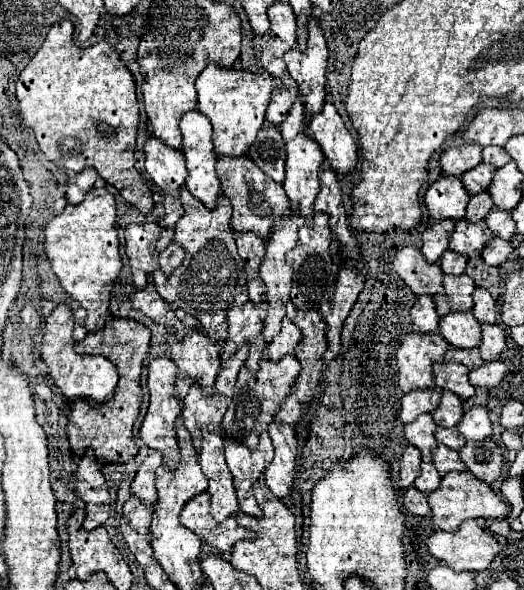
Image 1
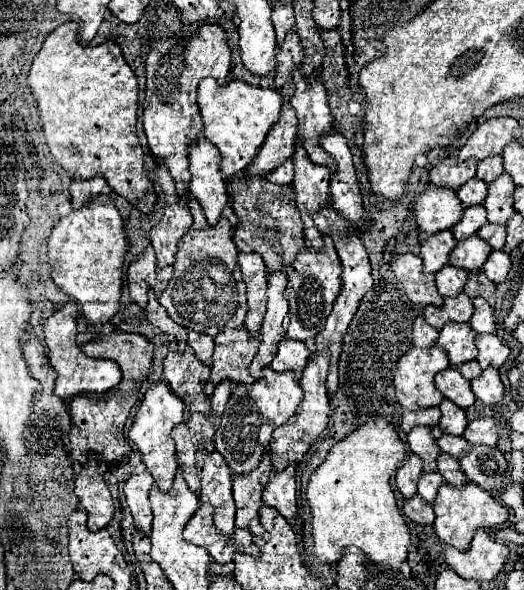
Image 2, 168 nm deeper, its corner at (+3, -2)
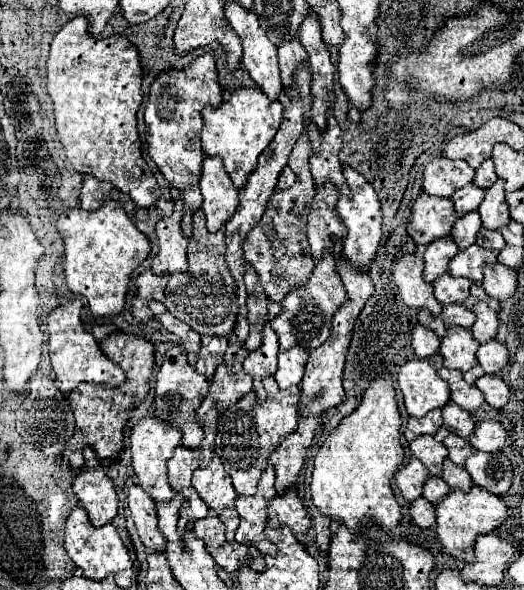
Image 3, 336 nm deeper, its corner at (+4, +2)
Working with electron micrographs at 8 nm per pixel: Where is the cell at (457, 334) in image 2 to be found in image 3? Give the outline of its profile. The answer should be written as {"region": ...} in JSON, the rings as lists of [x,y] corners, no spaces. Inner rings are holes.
{"region":[[[460,325],[448,327],[440,343],[440,355],[444,357],[444,367],[458,371],[472,369],[478,363],[476,349],[478,341],[472,337],[468,329],[462,329]]]}

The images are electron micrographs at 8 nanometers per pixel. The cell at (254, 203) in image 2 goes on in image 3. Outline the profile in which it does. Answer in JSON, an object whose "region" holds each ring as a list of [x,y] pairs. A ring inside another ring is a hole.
{"region":[[[302,133],[294,145],[296,183],[290,189],[276,189],[272,193],[270,207],[262,215],[262,221],[258,221],[258,225],[254,225],[254,229],[246,235],[246,241],[242,245],[244,259],[254,265],[260,285],[264,287],[268,299],[276,301],[276,303],[280,303],[292,287],[302,285],[314,269],[314,259],[310,255],[310,247],[308,247],[306,231],[304,231],[306,217],[310,213],[312,199],[314,199],[314,179],[312,179],[312,173],[308,167],[310,153],[312,153],[312,145],[308,141],[308,135]]]}

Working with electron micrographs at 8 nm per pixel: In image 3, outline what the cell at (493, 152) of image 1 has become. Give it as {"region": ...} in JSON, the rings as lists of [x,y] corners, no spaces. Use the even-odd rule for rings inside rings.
{"region":[[[490,159],[482,161],[482,163],[480,163],[480,167],[476,169],[474,183],[476,183],[478,187],[482,187],[482,189],[488,189],[496,179],[498,179],[498,175],[494,173],[494,163],[492,163]]]}

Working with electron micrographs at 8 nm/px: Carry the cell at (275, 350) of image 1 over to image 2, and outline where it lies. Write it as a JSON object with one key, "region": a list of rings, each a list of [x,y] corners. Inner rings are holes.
{"region":[[[281,341],[279,343],[279,351],[271,363],[271,369],[277,373],[283,371],[291,371],[295,375],[295,379],[301,379],[303,369],[307,367],[311,351],[307,349],[305,343],[301,341]]]}

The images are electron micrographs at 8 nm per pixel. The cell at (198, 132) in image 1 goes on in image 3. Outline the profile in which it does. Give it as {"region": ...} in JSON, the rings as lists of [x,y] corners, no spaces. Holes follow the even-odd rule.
{"region":[[[204,157],[200,191],[204,197],[202,211],[206,215],[206,227],[210,233],[214,233],[234,215],[238,207],[238,189],[232,185],[228,173],[224,171],[220,157]]]}

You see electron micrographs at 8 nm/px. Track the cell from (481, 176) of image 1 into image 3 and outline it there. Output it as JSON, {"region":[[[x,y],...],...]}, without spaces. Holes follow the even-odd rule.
{"region":[[[470,183],[470,185],[464,185],[462,189],[458,189],[454,195],[452,195],[452,201],[454,201],[454,209],[458,215],[464,215],[464,213],[470,213],[470,211],[476,211],[480,207],[480,201],[484,199],[484,193],[478,185]]]}

